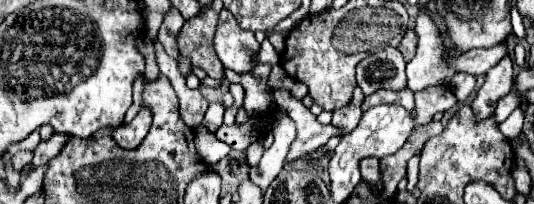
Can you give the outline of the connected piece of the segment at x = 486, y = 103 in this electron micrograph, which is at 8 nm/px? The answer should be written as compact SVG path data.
M508 54L504 56L504 60L500 60L500 64L496 64L496 68L490 68L486 72L486 80L472 102L472 110L476 112L478 120L484 120L490 114L494 114L496 102L512 90L512 82L514 82L514 62L512 56Z

